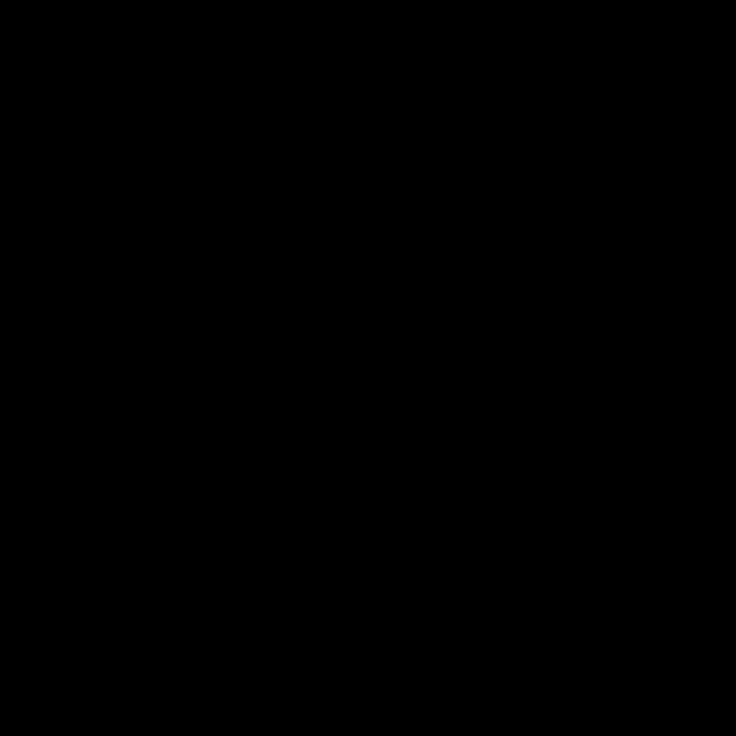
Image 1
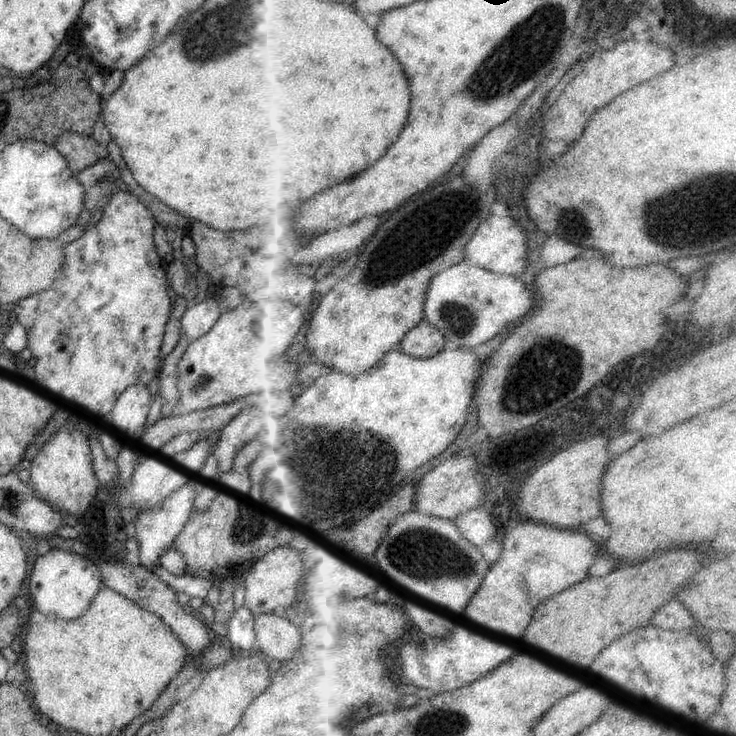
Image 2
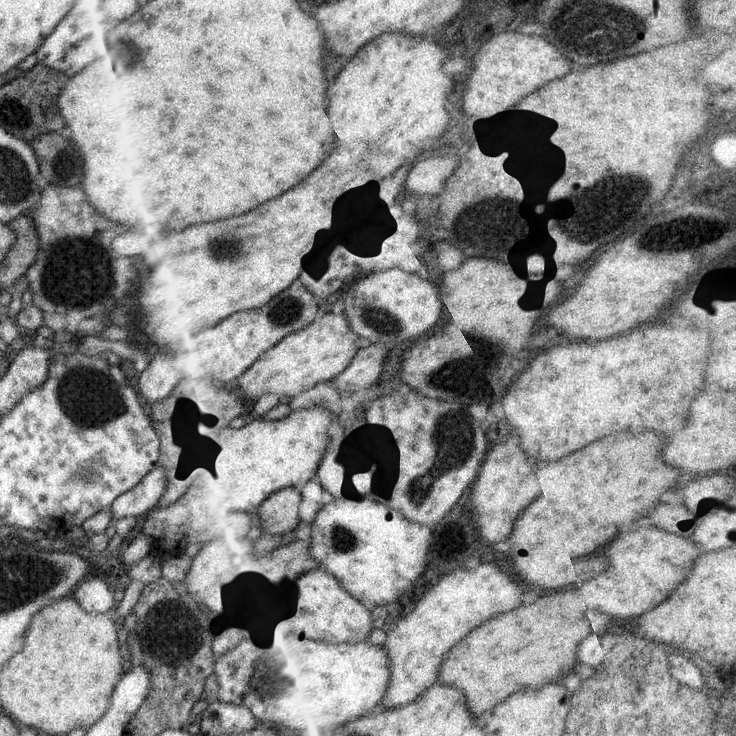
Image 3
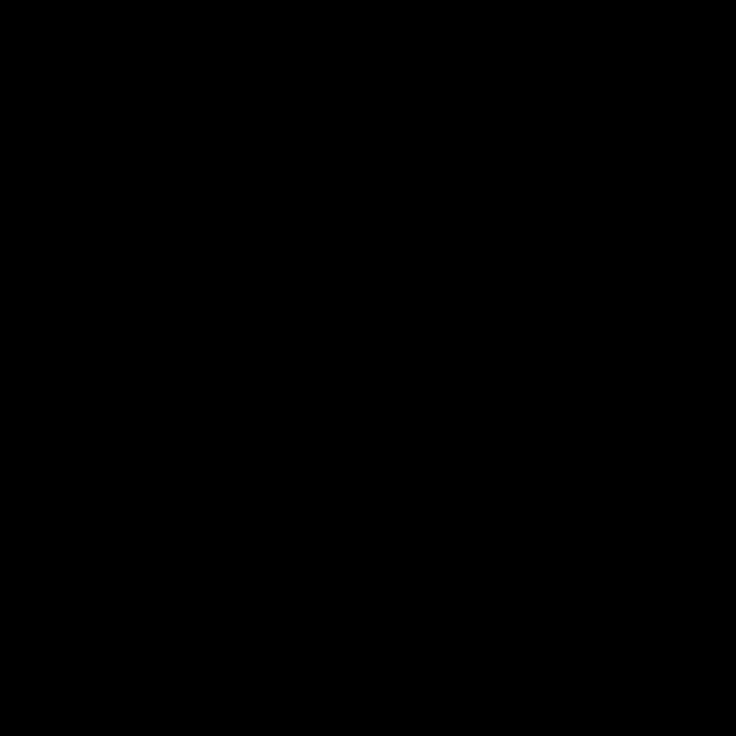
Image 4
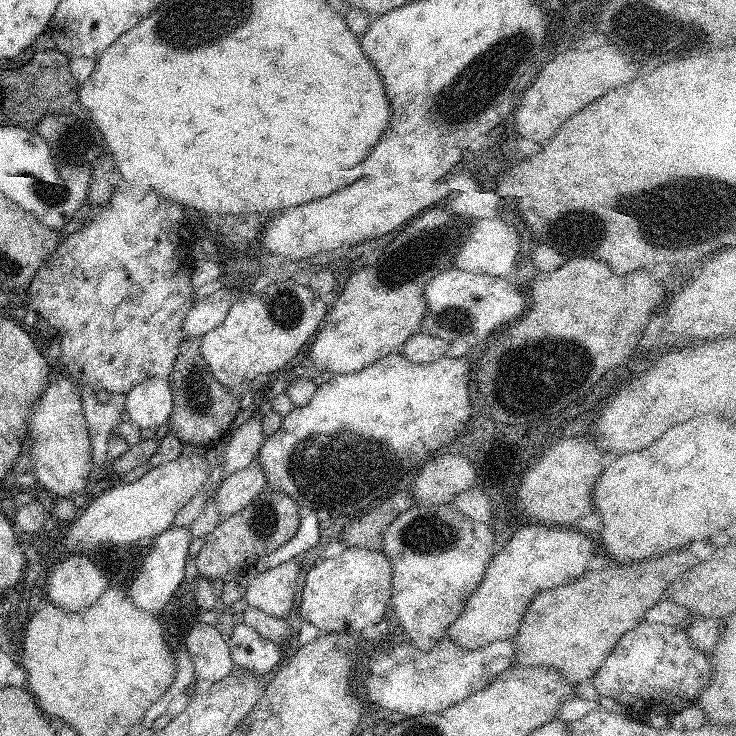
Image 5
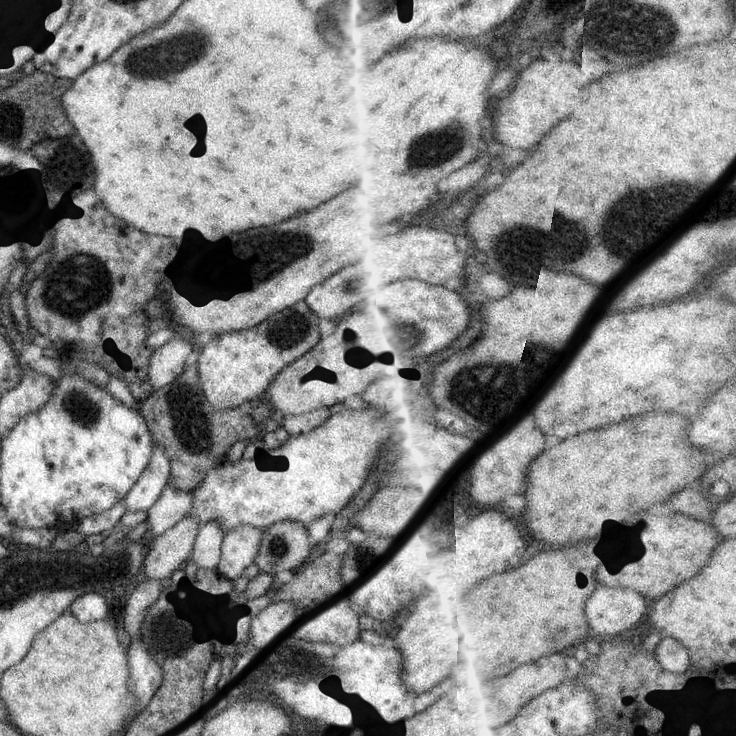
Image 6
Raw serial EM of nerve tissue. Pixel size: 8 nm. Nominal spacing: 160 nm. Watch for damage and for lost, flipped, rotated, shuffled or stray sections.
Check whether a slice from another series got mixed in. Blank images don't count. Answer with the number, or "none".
none

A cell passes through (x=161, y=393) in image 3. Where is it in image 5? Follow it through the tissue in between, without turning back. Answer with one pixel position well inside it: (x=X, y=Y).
(x=207, y=314)

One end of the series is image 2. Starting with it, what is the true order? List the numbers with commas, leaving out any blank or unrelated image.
2, 5, 6, 3

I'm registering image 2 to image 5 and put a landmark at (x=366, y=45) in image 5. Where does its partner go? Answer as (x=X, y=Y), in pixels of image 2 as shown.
(x=375, y=44)

